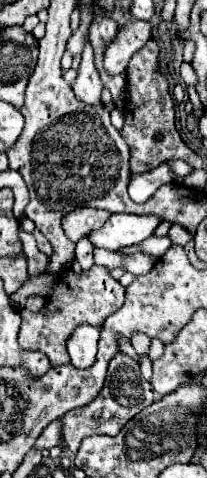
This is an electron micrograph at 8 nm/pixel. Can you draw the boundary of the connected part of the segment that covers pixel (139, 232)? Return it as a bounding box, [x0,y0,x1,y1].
[88,213,160,251]

